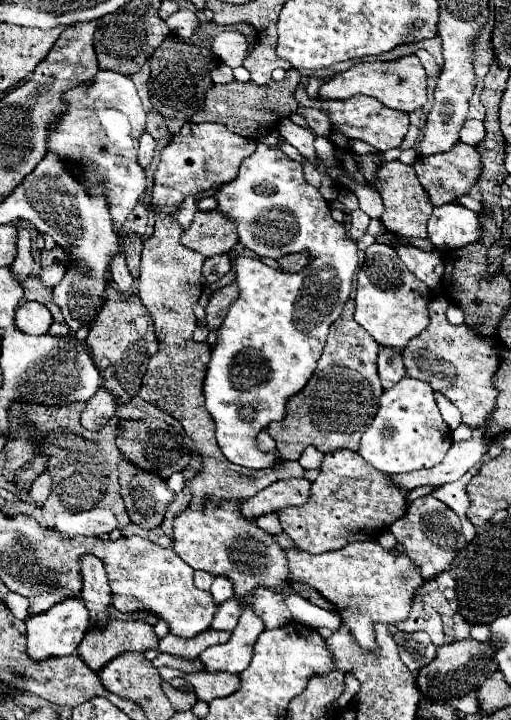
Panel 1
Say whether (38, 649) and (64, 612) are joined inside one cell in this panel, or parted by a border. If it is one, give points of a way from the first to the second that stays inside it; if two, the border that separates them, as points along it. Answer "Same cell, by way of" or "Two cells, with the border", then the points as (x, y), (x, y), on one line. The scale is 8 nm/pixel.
Same cell, by way of (46, 634)

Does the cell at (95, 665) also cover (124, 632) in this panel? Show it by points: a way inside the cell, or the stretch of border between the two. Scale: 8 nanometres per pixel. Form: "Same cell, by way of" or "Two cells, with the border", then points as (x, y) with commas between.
Same cell, by way of (112, 650)

